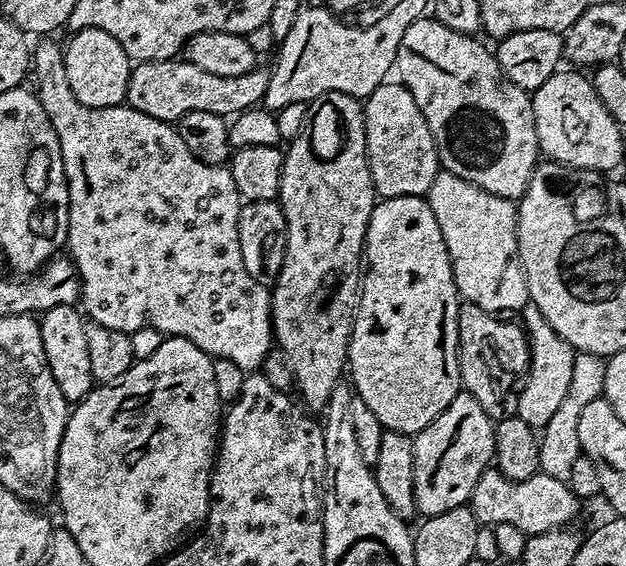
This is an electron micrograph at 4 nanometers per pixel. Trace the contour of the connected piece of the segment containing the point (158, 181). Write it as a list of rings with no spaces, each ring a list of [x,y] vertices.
[[[54,39],[39,41],[42,42],[38,46],[35,44],[32,49],[32,77],[38,80],[38,86],[36,86],[38,101],[50,117],[62,152],[66,186],[70,196],[65,248],[68,250],[70,260],[78,268],[78,281],[82,285],[81,312],[93,324],[112,327],[112,331],[124,331],[132,334],[138,329],[150,325],[153,329],[159,329],[166,337],[183,337],[196,343],[196,347],[200,347],[200,351],[204,351],[211,359],[232,359],[232,363],[236,363],[236,367],[241,369],[261,370],[263,368],[262,360],[270,353],[270,345],[272,349],[271,290],[267,286],[261,285],[256,279],[252,279],[252,275],[248,275],[248,271],[244,271],[244,259],[240,256],[240,239],[238,238],[240,198],[229,168],[225,164],[209,165],[208,162],[201,161],[199,157],[194,157],[187,149],[181,135],[178,134],[177,128],[169,121],[152,119],[152,115],[144,115],[140,111],[131,109],[125,103],[114,105],[111,109],[93,109],[80,103],[80,99],[76,99],[76,95],[72,95],[72,87],[68,87],[68,75],[64,67],[66,54],[63,46],[57,45]]]

